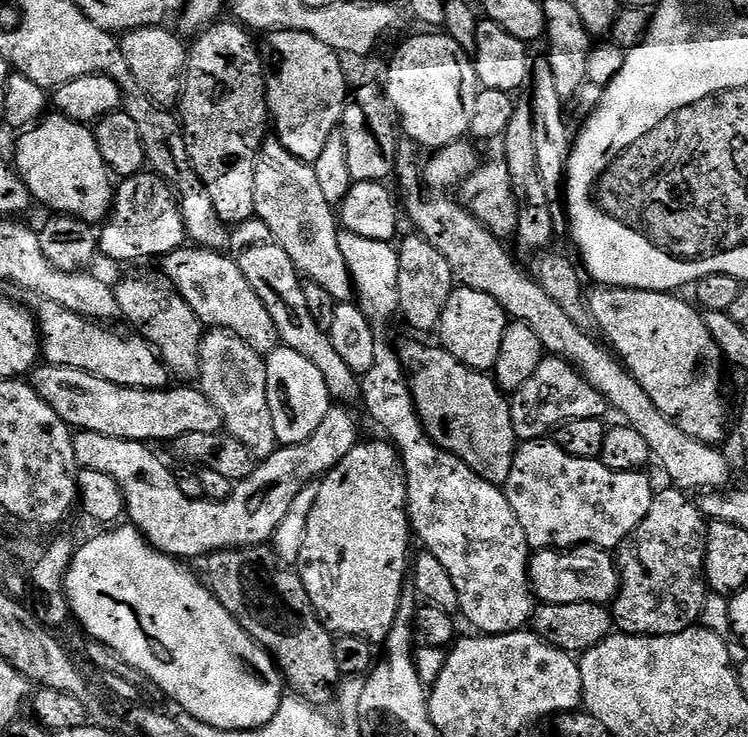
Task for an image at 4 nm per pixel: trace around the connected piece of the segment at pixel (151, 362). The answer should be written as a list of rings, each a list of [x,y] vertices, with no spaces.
[[[41,299],[37,304],[40,305],[34,308],[34,315],[41,335],[40,351],[47,363],[86,370],[98,378],[106,378],[127,388],[169,387],[170,373],[167,365],[143,336],[127,336],[124,332],[115,332],[107,323],[79,316],[66,306],[58,306],[58,302]]]

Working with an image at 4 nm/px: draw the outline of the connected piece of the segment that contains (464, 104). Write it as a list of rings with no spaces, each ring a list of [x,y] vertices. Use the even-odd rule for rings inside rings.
[[[432,30],[429,36],[412,36],[396,53],[392,56],[392,61],[388,64],[388,84],[386,91],[388,100],[396,108],[396,115],[402,125],[402,132],[408,136],[421,149],[439,150],[445,148],[447,144],[455,144],[463,141],[472,131],[472,119],[475,116],[475,103],[481,92],[482,85],[473,57],[454,42],[446,34]]]

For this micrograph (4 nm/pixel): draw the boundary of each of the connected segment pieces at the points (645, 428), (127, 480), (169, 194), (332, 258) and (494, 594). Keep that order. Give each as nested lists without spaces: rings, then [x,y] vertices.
[[[412,192],[408,196],[408,216],[412,219],[412,224],[417,233],[419,235],[424,236],[427,240],[429,240],[434,247],[438,250],[438,254],[442,254],[442,258],[446,258],[446,262],[450,262],[450,266],[452,267],[452,274],[457,285],[463,286],[465,288],[474,288],[476,290],[482,290],[484,294],[490,294],[490,298],[494,298],[494,302],[498,302],[498,306],[502,306],[502,310],[504,313],[508,315],[512,320],[521,320],[522,322],[526,322],[530,326],[530,330],[534,330],[534,334],[538,334],[538,338],[542,342],[542,346],[544,347],[545,353],[551,354],[553,357],[561,358],[567,360],[569,364],[575,365],[577,369],[579,369],[580,373],[583,376],[587,377],[589,381],[601,393],[604,395],[604,399],[608,401],[609,405],[613,409],[617,408],[618,411],[621,412],[623,419],[627,421],[628,424],[632,425],[634,430],[642,434],[642,438],[646,438],[646,446],[650,446],[650,450],[652,451],[655,463],[658,465],[661,464],[664,467],[664,472],[666,475],[669,476],[671,483],[675,485],[675,487],[681,490],[693,490],[692,488],[706,488],[708,486],[718,486],[717,488],[723,487],[729,483],[728,475],[731,474],[732,468],[728,465],[728,460],[726,457],[723,456],[722,453],[719,451],[721,450],[715,444],[707,444],[706,442],[699,440],[698,438],[694,438],[690,434],[686,434],[686,430],[682,430],[676,424],[675,420],[672,420],[666,414],[662,414],[662,410],[658,410],[658,406],[654,406],[654,402],[650,402],[650,394],[646,394],[646,390],[642,390],[642,386],[638,381],[634,379],[632,373],[628,371],[627,368],[624,367],[624,361],[620,359],[620,357],[616,354],[615,351],[611,347],[605,346],[603,348],[602,345],[599,344],[598,341],[595,340],[594,337],[591,336],[591,331],[585,330],[583,328],[579,328],[574,322],[570,320],[569,315],[562,310],[562,306],[558,306],[558,302],[554,302],[554,298],[550,298],[550,294],[546,294],[546,290],[542,290],[542,286],[540,285],[539,280],[536,279],[535,275],[531,271],[528,272],[526,269],[523,268],[522,265],[519,264],[518,261],[515,260],[514,257],[508,253],[509,245],[505,243],[505,241],[499,240],[494,233],[485,224],[482,222],[478,222],[478,218],[474,218],[474,214],[469,212],[467,208],[464,207],[463,204],[460,203],[459,199],[453,198],[452,200],[450,197],[451,195],[448,194],[432,194],[436,196],[423,196],[420,192]]]
[[[329,407],[326,418],[322,418],[318,430],[314,430],[314,434],[310,434],[308,440],[303,444],[285,444],[277,447],[276,452],[263,457],[257,463],[256,469],[246,478],[235,481],[232,491],[222,500],[207,498],[195,500],[182,494],[182,490],[178,490],[175,471],[171,467],[168,469],[148,449],[151,447],[143,440],[110,438],[110,434],[77,431],[73,435],[72,441],[74,442],[76,463],[80,468],[102,470],[102,474],[110,474],[110,478],[114,478],[114,482],[118,482],[124,495],[127,519],[132,519],[129,520],[131,527],[142,533],[144,539],[152,547],[168,556],[177,558],[189,558],[188,556],[204,558],[208,553],[216,552],[219,548],[245,548],[250,544],[265,544],[273,539],[275,531],[278,530],[278,524],[286,516],[295,495],[312,481],[323,477],[324,473],[336,466],[346,454],[350,454],[352,447],[358,443],[356,420],[344,408],[347,407]]]
[[[151,170],[123,177],[112,198],[112,211],[108,213],[108,219],[103,221],[98,232],[99,255],[109,256],[112,260],[148,260],[151,256],[157,256],[157,258],[169,256],[174,249],[185,247],[185,244],[184,223],[172,185],[167,184]]]
[[[279,138],[265,139],[260,147],[254,170],[254,206],[255,219],[270,226],[274,238],[278,238],[282,250],[290,254],[290,262],[294,262],[301,277],[322,286],[333,301],[344,302],[353,295],[350,270],[338,248],[342,228],[334,205],[322,194],[313,165],[286,150]]]
[[[377,343],[374,364],[360,376],[362,405],[368,416],[380,428],[385,428],[400,459],[404,462],[404,476],[408,479],[408,507],[406,509],[411,531],[421,540],[423,547],[446,567],[459,594],[459,611],[473,624],[473,629],[484,634],[518,630],[525,627],[534,609],[534,593],[528,579],[528,562],[531,553],[528,539],[522,530],[522,522],[514,518],[510,502],[504,496],[503,487],[491,484],[479,477],[466,464],[446,449],[442,449],[428,436],[427,430],[416,413],[408,374],[395,347],[387,348]]]

